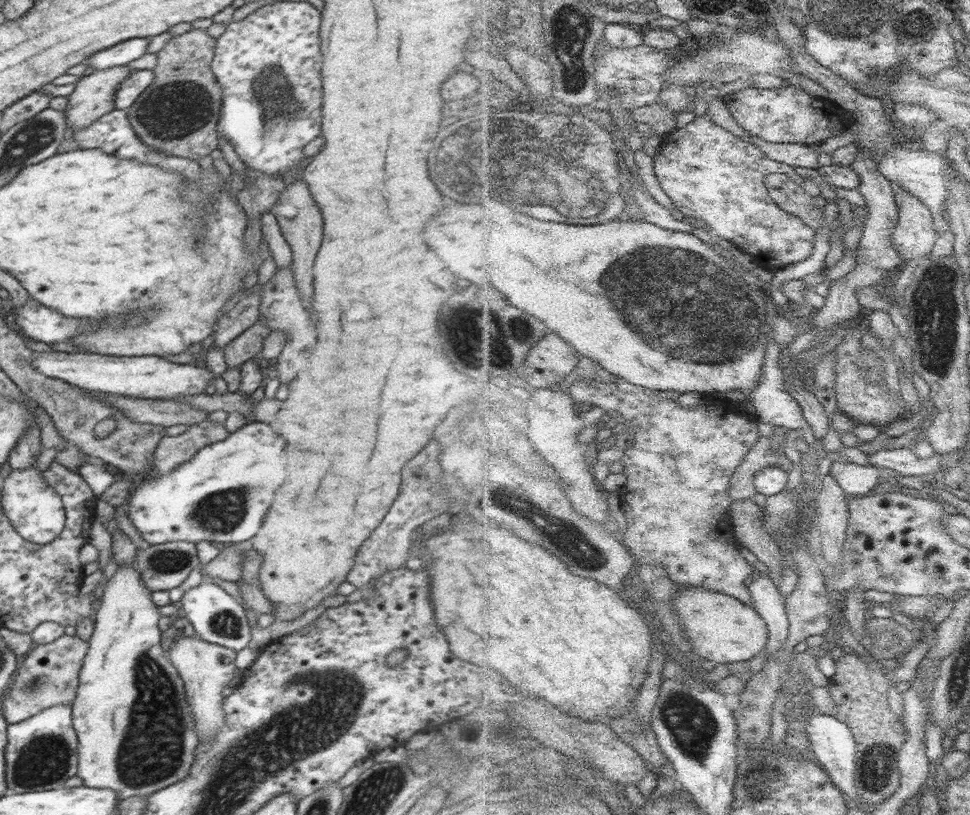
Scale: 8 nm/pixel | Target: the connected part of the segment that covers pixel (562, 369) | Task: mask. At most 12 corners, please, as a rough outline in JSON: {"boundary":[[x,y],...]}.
{"boundary":[[556,331],[534,346],[519,372],[533,384],[561,384],[581,352]]}

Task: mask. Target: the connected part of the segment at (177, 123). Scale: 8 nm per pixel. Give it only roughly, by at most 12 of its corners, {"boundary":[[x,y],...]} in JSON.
{"boundary":[[204,29],[156,53],[127,112],[139,140],[172,157],[218,149],[217,39]]}

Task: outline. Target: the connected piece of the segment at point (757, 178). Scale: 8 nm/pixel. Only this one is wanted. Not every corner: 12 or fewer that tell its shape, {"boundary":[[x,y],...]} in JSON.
{"boundary":[[707,114],[654,161],[677,208],[780,268],[816,229],[772,198],[800,174]]}

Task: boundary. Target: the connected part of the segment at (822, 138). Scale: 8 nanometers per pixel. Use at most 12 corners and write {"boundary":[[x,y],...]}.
{"boundary":[[789,84],[723,98],[750,135],[816,145],[852,128],[833,98]]}

